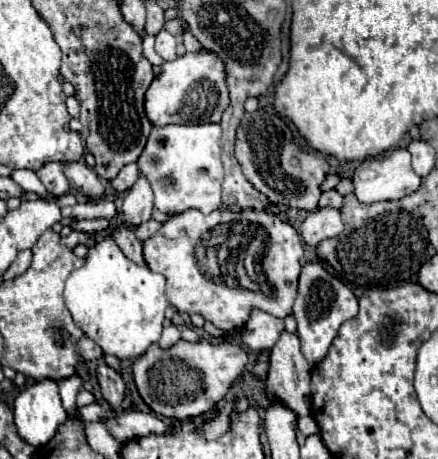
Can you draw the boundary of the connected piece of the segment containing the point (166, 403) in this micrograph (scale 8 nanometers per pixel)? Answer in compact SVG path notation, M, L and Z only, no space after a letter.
M181 339L169 349L161 349L153 343L133 361L133 379L143 401L157 415L183 421L213 411L215 405L227 395L233 381L243 373L245 365L247 353L233 341L201 339L193 345Z

